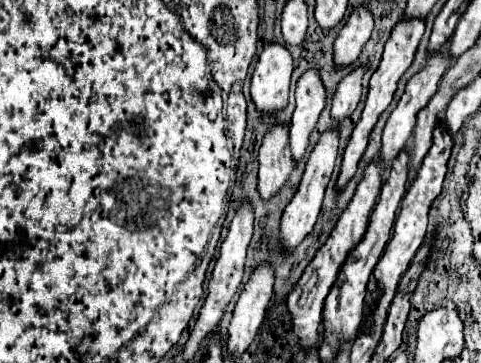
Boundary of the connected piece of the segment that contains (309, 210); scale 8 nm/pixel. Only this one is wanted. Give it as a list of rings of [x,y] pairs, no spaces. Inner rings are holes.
[[[325,131],[323,137],[321,137],[321,141],[315,145],[315,149],[311,151],[311,155],[307,159],[307,167],[305,167],[301,185],[299,185],[295,197],[291,199],[291,203],[285,207],[283,217],[281,217],[281,229],[279,229],[279,233],[281,233],[281,241],[283,241],[283,251],[285,253],[289,253],[291,249],[295,249],[313,231],[313,225],[315,225],[315,221],[319,217],[319,211],[321,211],[321,201],[323,201],[325,187],[327,187],[329,177],[333,173],[335,145],[339,145],[337,131]]]

